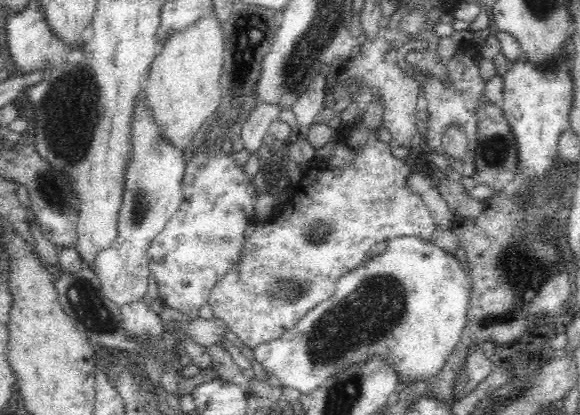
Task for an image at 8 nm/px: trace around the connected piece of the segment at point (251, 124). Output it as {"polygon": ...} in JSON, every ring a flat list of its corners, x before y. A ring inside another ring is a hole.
{"polygon":[[258,103,247,119,239,126,244,149,252,154,260,149,262,138,268,134,269,125,279,117,280,108,274,104]]}

